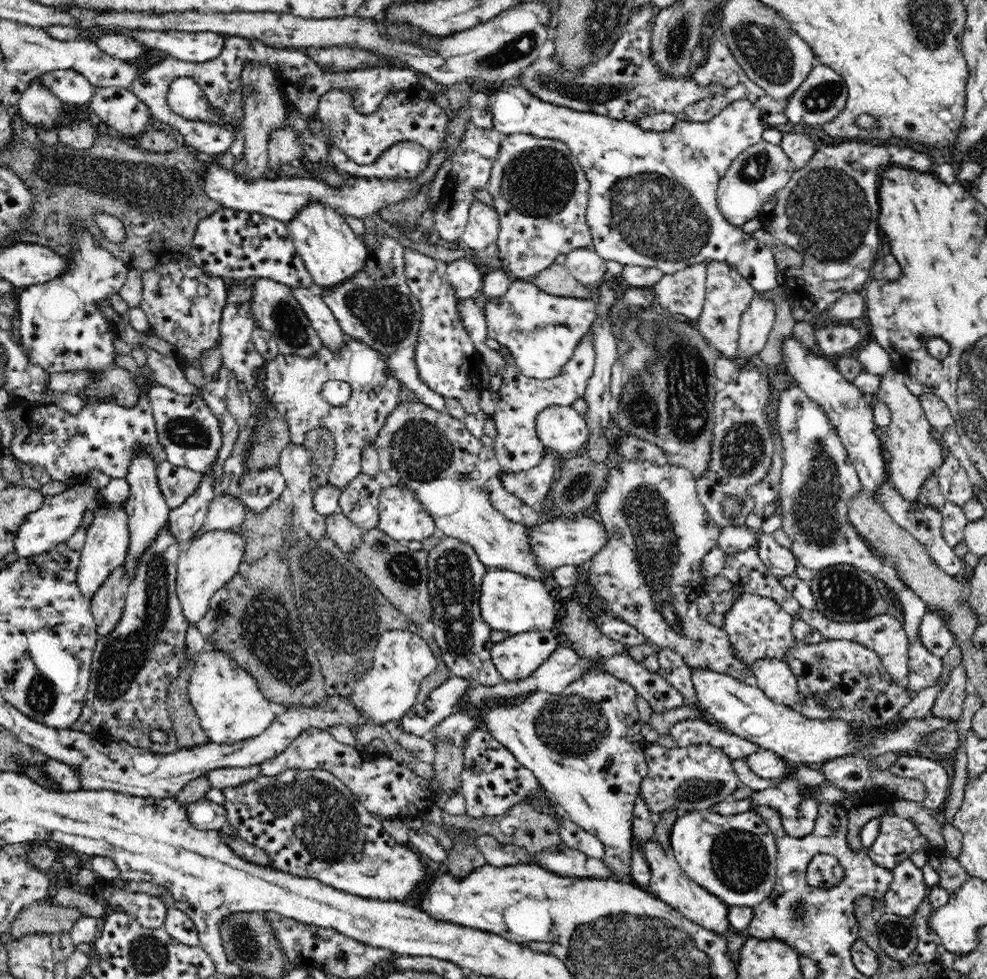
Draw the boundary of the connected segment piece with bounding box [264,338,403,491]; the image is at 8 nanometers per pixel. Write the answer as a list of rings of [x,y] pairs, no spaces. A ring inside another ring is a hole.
[[[347,338],[347,346],[338,354],[330,353],[324,345],[316,354],[311,357],[300,355],[276,355],[276,358],[264,364],[265,380],[264,388],[266,395],[272,405],[277,409],[277,413],[282,414],[286,423],[289,424],[291,442],[303,444],[305,434],[318,427],[327,428],[333,434],[335,440],[335,456],[333,466],[328,474],[328,486],[336,490],[344,490],[348,484],[359,476],[361,469],[364,448],[374,444],[376,437],[382,430],[388,416],[401,403],[398,392],[403,388],[400,381],[392,375],[392,370],[388,369],[388,363],[384,361],[382,354],[378,350],[368,347],[368,344],[360,340]],[[329,380],[341,380],[351,386],[351,396],[343,406],[332,406],[324,400],[322,387]]]

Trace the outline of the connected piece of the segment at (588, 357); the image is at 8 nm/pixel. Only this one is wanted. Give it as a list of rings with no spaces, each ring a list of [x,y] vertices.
[[[593,330],[580,340],[578,348],[564,366],[563,374],[551,379],[538,380],[521,373],[517,365],[506,366],[499,376],[490,381],[489,391],[496,404],[493,420],[496,422],[497,436],[494,438],[495,457],[504,473],[519,473],[539,464],[548,449],[542,444],[536,432],[536,416],[548,406],[571,406],[584,398],[588,378],[592,376],[595,364]]]

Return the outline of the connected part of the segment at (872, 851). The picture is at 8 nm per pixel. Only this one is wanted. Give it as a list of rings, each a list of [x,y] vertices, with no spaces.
[[[890,812],[882,814],[878,821],[880,834],[867,849],[867,855],[878,866],[892,870],[918,850],[931,852],[930,841],[921,835],[919,828],[912,822]]]

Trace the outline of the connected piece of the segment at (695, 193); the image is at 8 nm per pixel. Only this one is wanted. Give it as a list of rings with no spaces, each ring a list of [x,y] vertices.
[[[498,85],[492,94],[489,95],[491,117],[493,122],[493,128],[504,135],[524,133],[532,134],[538,138],[549,138],[564,142],[569,146],[571,154],[579,160],[586,178],[589,182],[589,197],[587,202],[587,225],[590,226],[591,235],[593,238],[592,247],[605,261],[615,260],[620,262],[623,266],[642,266],[647,268],[656,268],[664,272],[664,275],[672,275],[675,272],[686,269],[688,266],[695,266],[704,262],[704,260],[730,263],[732,268],[736,268],[736,271],[740,272],[740,275],[744,276],[744,279],[756,290],[757,293],[764,293],[772,291],[774,295],[778,297],[784,297],[788,300],[790,298],[788,289],[790,284],[787,282],[784,285],[779,285],[776,280],[779,270],[775,263],[775,258],[772,249],[766,246],[766,243],[759,241],[752,235],[745,233],[741,227],[736,227],[732,223],[728,223],[728,219],[720,213],[720,209],[717,207],[717,188],[720,179],[727,173],[732,161],[738,158],[738,155],[746,150],[749,146],[758,144],[763,140],[763,132],[765,130],[762,125],[762,117],[760,109],[749,100],[735,100],[730,102],[728,106],[724,107],[724,110],[720,111],[720,114],[714,116],[708,120],[708,122],[694,122],[688,119],[677,120],[676,124],[672,126],[670,130],[666,131],[648,131],[643,127],[638,126],[635,122],[616,120],[610,118],[608,115],[589,113],[588,111],[576,111],[571,107],[556,106],[555,103],[544,102],[543,99],[536,98],[530,90],[526,90],[522,85],[514,87],[508,85],[501,87]]]

